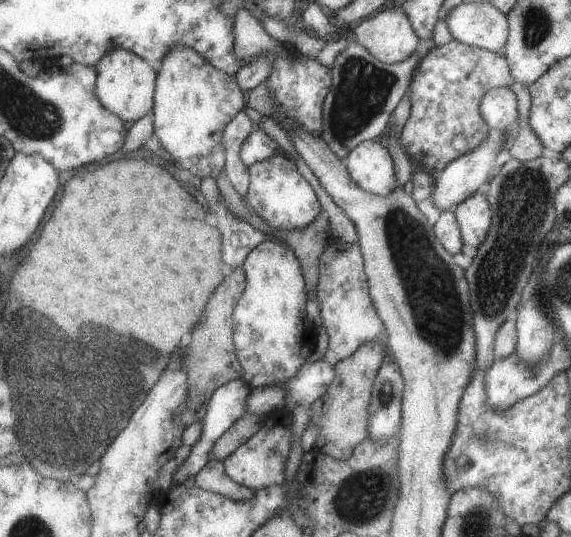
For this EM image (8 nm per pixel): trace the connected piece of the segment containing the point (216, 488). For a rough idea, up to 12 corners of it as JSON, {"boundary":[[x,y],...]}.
{"boundary":[[211,460],[199,474],[203,490],[249,502],[257,492],[237,484],[224,462]]}

